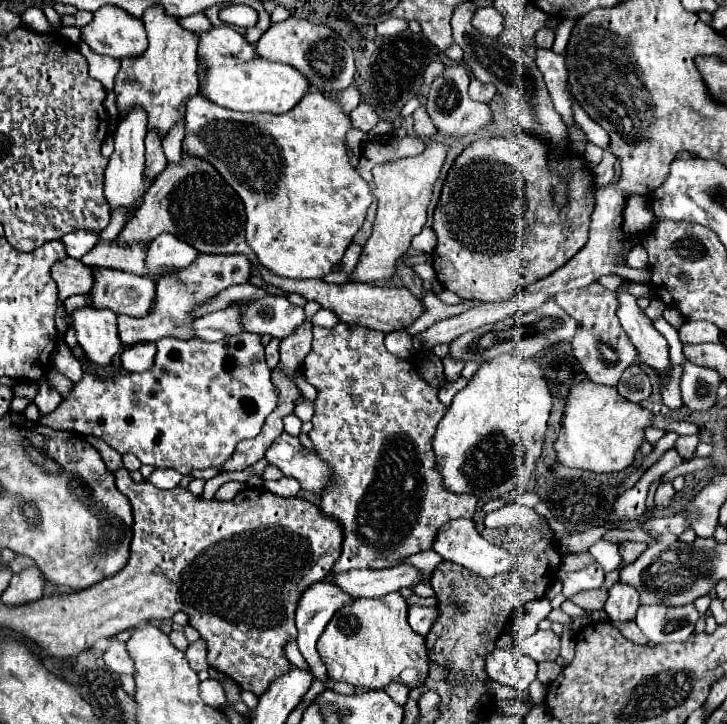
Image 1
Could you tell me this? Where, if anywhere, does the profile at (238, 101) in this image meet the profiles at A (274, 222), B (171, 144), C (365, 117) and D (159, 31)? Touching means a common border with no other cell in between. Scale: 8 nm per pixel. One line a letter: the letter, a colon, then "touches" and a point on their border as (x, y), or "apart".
A: touches (252, 112)
B: apart
C: apart
D: touches (198, 46)

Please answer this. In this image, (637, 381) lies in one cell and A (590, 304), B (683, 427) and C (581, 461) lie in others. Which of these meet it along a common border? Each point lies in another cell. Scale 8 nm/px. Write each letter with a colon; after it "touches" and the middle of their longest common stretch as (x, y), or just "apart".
A: touches (623, 372)
B: apart
C: touches (625, 398)

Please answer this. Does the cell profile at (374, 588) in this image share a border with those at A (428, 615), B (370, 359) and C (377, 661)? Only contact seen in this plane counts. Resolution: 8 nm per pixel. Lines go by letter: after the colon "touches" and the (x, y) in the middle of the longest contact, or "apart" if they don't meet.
A: apart
B: touches (367, 568)
C: touches (375, 597)

